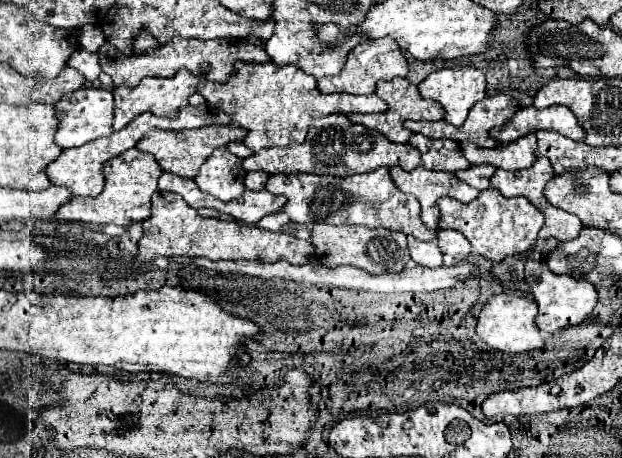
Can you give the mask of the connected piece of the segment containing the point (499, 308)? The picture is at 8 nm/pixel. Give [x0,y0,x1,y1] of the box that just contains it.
[476,294,544,354]

